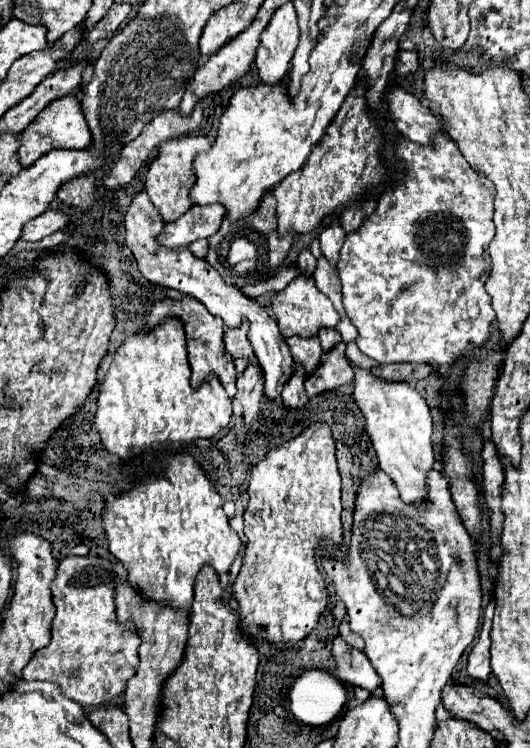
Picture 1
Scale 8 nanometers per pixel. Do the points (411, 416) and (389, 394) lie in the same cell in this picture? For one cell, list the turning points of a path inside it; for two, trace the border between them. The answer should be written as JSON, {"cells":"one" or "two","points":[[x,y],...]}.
{"cells":"one","points":[[408,421]]}

